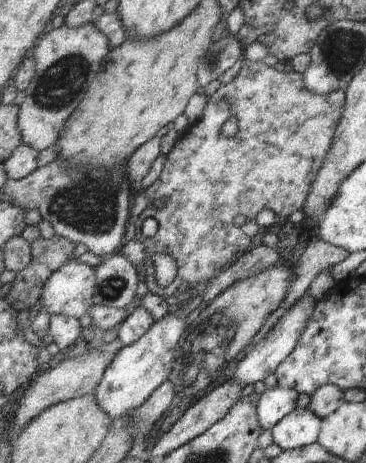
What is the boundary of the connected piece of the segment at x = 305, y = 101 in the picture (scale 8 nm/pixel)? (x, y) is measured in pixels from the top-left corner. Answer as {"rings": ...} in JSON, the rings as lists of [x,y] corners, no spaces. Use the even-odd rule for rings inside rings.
{"rings":[[[240,58],[240,69],[237,74],[228,82],[228,84],[220,85],[217,90],[214,90],[213,94],[208,96],[204,110],[202,110],[202,116],[200,116],[192,126],[187,126],[182,130],[179,139],[174,141],[173,147],[167,152],[168,162],[166,162],[166,166],[163,166],[160,176],[145,190],[145,196],[149,201],[149,205],[138,216],[138,221],[146,220],[146,218],[154,218],[158,224],[158,231],[154,236],[146,237],[142,234],[140,226],[138,225],[135,232],[135,238],[138,242],[142,242],[142,244],[146,246],[146,252],[148,252],[148,258],[146,258],[146,273],[149,292],[154,292],[154,294],[158,294],[166,299],[168,296],[176,295],[180,284],[185,282],[188,290],[185,293],[185,296],[194,294],[192,286],[195,285],[196,282],[203,280],[210,281],[211,276],[214,273],[218,274],[221,267],[230,264],[230,262],[234,262],[238,256],[244,254],[254,242],[256,242],[255,234],[258,232],[259,226],[256,225],[254,218],[256,218],[256,214],[258,214],[260,210],[271,210],[276,218],[281,219],[282,217],[285,217],[290,221],[297,217],[300,213],[302,204],[304,204],[304,200],[306,200],[308,186],[310,186],[312,180],[316,178],[318,168],[320,168],[320,162],[324,160],[324,156],[326,156],[326,152],[328,152],[328,146],[330,146],[330,142],[332,142],[332,134],[334,134],[336,122],[338,122],[338,118],[340,118],[340,114],[342,114],[342,108],[344,108],[344,98],[345,94],[341,90],[334,90],[328,92],[328,94],[314,94],[314,92],[308,92],[308,90],[304,88],[301,73],[296,73],[294,71],[285,73],[264,64],[261,60],[249,61],[248,59]],[[229,118],[236,118],[237,132],[232,137],[224,137],[221,134],[221,128],[224,122]],[[234,216],[244,216],[244,224],[242,224],[242,226],[234,226]],[[160,253],[171,256],[176,265],[176,278],[174,278],[166,288],[162,288],[162,286],[158,284],[156,278],[154,255]]]}

